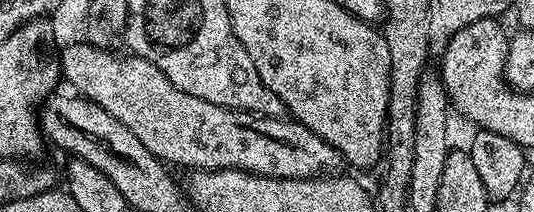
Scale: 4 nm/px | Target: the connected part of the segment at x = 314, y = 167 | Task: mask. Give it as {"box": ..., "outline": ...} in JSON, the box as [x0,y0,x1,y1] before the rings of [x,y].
{"box":[61,41,341,179],"outline":[[[82,41],[64,46],[61,51],[61,75],[72,83],[74,90],[84,99],[91,99],[105,113],[113,113],[149,153],[153,153],[164,163],[175,167],[191,167],[195,171],[252,171],[254,175],[264,175],[274,179],[318,179],[340,170],[341,156],[329,141],[317,137],[305,125],[290,118],[270,119],[264,115],[254,115],[248,111],[225,109],[221,105],[213,105],[213,101],[201,101],[201,97],[193,97],[181,89],[177,89],[149,61],[140,55],[130,53],[115,55],[114,50],[100,49],[92,43]]]}

